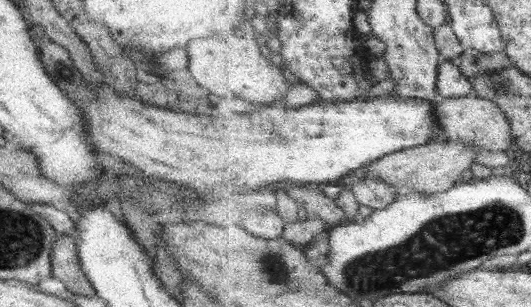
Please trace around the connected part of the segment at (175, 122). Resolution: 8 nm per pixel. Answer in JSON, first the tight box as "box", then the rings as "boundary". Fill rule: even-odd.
{"box":[76,83,438,195],"boundary":[[[98,83],[96,88],[83,84],[80,89],[83,91],[83,97],[76,105],[83,113],[84,126],[96,154],[101,156],[108,152],[116,155],[120,157],[122,163],[134,165],[146,180],[151,178],[173,183],[178,187],[192,189],[200,195],[211,195],[220,187],[237,188],[243,191],[246,189],[245,193],[248,194],[268,194],[272,183],[280,183],[280,181],[310,185],[340,183],[340,179],[354,169],[360,169],[391,153],[427,144],[429,138],[432,142],[438,125],[438,117],[432,101],[392,95],[339,103],[317,102],[298,109],[288,109],[284,105],[278,108],[208,105],[198,113],[202,111],[208,111],[208,113],[214,111],[214,113],[188,115],[178,109],[168,111],[164,107],[146,106],[139,98],[117,95],[102,83]],[[84,102],[87,106],[81,107]]]}

